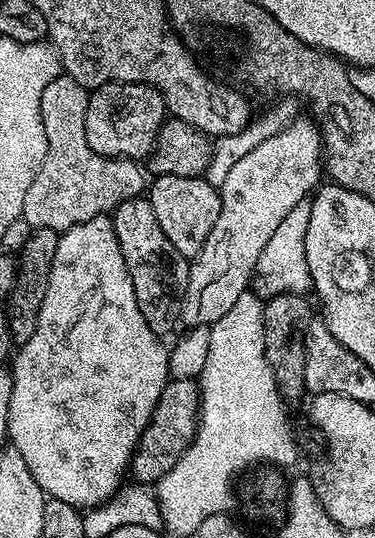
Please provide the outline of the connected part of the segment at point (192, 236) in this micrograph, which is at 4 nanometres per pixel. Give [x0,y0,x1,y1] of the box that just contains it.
[149,175,222,261]

